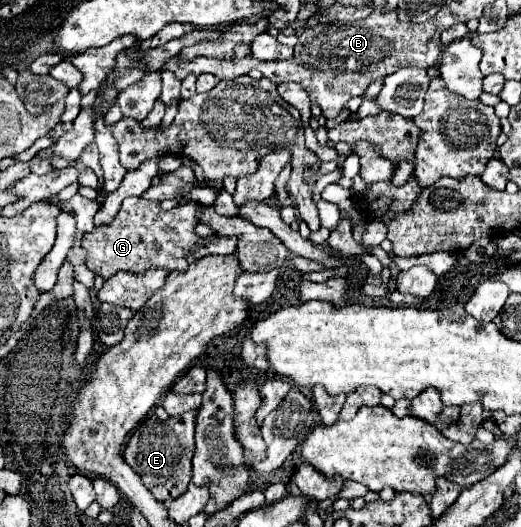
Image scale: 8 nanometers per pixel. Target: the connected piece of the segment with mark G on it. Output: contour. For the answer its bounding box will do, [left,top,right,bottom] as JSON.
[82,196,202,280]

